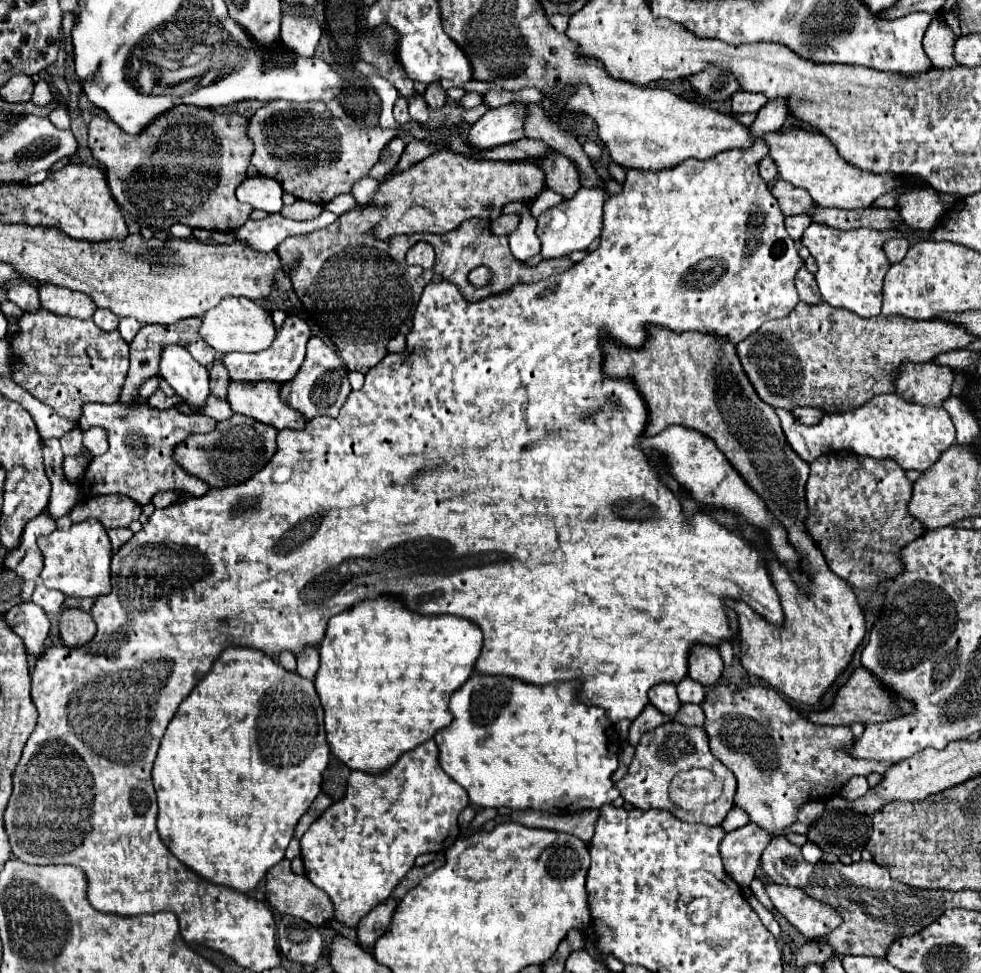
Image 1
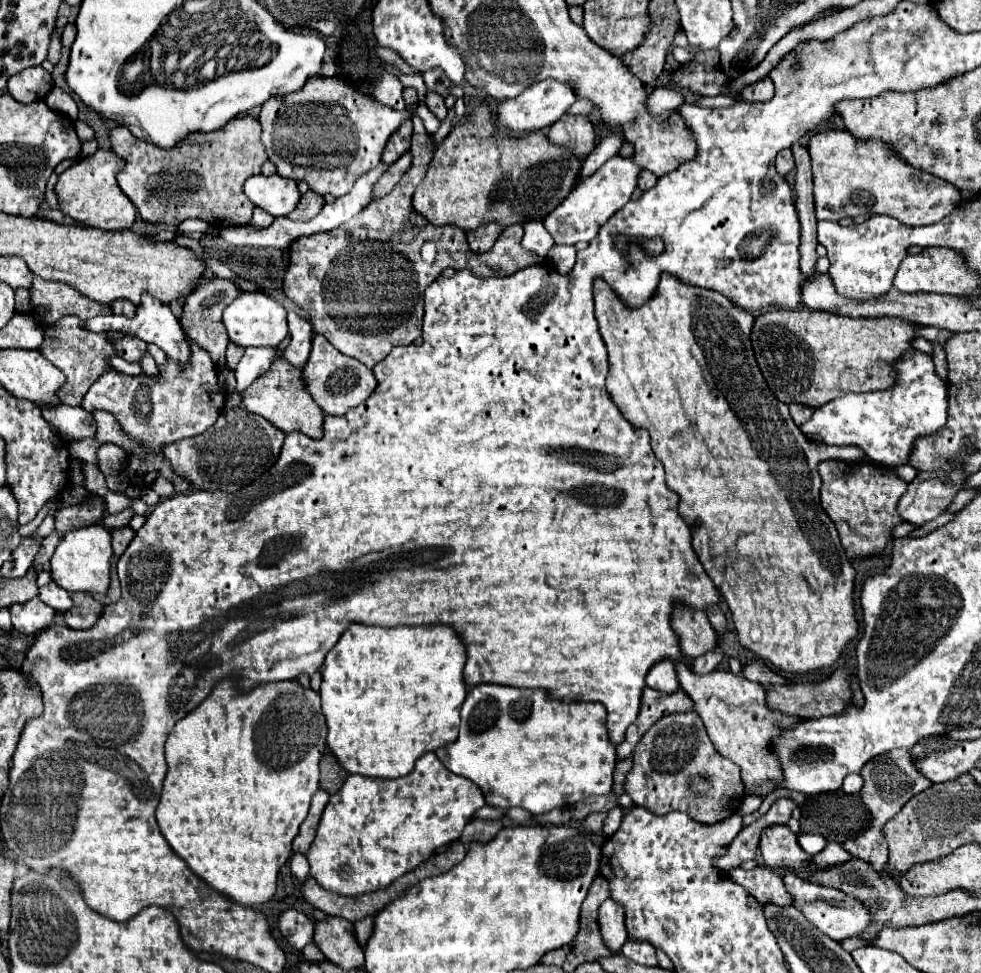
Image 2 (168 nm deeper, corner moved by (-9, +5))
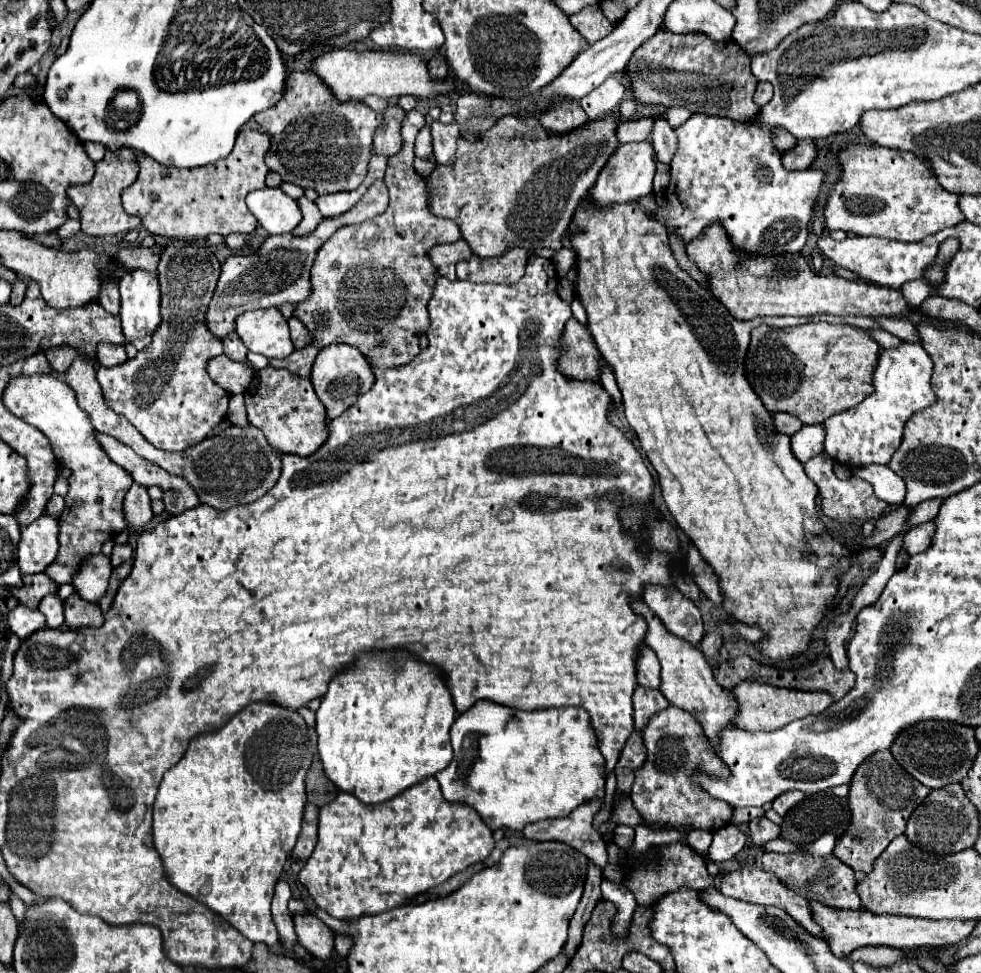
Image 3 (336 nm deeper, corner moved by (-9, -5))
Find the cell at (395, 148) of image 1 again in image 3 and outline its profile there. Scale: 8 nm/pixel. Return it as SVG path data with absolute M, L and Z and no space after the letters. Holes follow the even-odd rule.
M390 102L386 106L386 110L382 112L384 122L376 128L376 134L374 134L374 152L382 156L394 156L400 150L402 146L400 122L404 116L406 112L396 102Z

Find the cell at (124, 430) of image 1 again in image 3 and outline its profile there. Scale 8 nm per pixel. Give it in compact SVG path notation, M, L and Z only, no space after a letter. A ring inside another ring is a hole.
M174 240L162 252L158 264L158 282L160 282L160 314L162 326L152 334L152 344L136 354L136 358L126 360L120 366L98 368L96 378L102 386L102 394L106 404L128 418L132 426L152 444L160 446L160 450L186 450L190 444L202 442L226 416L230 394L222 390L206 372L206 362L212 356L222 354L222 340L216 338L208 326L204 326L204 314L212 300L216 282L220 276L220 262L212 250L208 240Z

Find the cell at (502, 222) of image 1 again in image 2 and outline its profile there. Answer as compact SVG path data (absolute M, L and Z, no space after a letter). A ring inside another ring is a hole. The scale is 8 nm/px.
M486 224L486 226L480 226L478 230L472 230L468 232L468 244L470 244L470 250L472 252L488 252L496 238L500 236L502 228L498 224Z

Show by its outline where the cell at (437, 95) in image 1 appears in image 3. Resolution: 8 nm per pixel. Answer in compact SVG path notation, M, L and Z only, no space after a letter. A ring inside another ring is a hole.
M436 50L436 54L434 54L434 56L430 58L430 62L428 62L428 70L430 70L430 74L436 76L436 78L444 78L444 76L448 74L450 66L448 66L448 62L446 62L446 58L444 58L444 52Z

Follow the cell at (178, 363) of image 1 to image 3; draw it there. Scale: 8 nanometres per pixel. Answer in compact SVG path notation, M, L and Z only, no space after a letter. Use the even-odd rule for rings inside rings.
M136 268L118 280L120 316L126 342L154 334L160 326L160 288L156 274Z

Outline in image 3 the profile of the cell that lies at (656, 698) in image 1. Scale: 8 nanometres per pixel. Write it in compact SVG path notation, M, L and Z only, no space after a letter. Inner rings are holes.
M644 646L644 650L640 650L640 658L636 658L636 680L646 688L660 686L660 662L648 646Z

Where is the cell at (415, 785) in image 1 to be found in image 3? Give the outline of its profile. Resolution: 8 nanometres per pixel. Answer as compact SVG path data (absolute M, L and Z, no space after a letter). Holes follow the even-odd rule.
M426 778L404 794L380 802L380 806L364 806L360 800L352 798L352 794L340 792L330 804L320 808L318 844L298 878L314 902L330 916L354 920L366 914L376 916L412 902L418 894L446 882L450 876L476 862L484 862L494 850L494 844L492 830L484 826L482 818L472 808L444 800L436 778Z

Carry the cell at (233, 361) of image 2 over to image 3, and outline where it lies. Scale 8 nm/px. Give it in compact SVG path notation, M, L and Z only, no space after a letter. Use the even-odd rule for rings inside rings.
M232 332L232 334L228 334L228 338L224 338L224 354L226 356L230 356L232 360L236 360L236 362L246 362L246 346L240 342L240 338L238 338L238 334L236 332Z

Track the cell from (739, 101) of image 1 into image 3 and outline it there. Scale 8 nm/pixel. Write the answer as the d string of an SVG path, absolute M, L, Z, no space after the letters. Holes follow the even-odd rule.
M758 82L756 86L756 94L754 94L754 102L758 106L764 106L772 100L772 84L770 82Z

